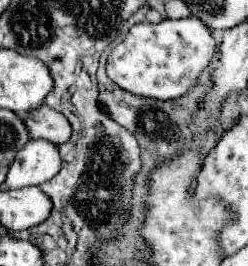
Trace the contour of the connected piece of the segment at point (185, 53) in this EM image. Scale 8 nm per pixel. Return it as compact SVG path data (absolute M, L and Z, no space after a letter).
M196 16L162 20L160 24L136 24L108 56L108 76L120 88L156 100L176 100L196 86L198 76L220 56L218 42Z

